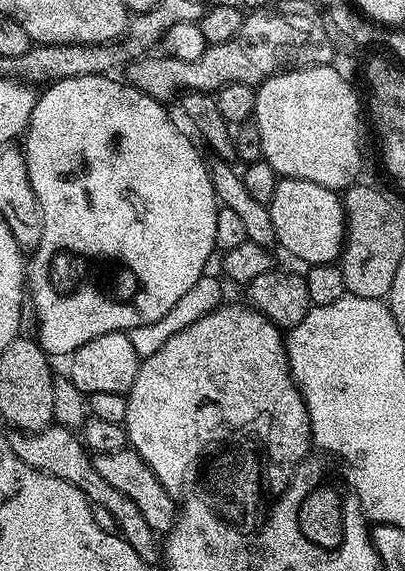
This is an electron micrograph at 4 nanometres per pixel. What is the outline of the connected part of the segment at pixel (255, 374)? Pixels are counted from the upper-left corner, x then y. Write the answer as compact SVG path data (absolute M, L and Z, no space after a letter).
M219 304L207 312L202 314L200 320L195 322L187 322L183 330L178 330L176 336L171 338L163 338L160 352L145 355L141 359L138 371L136 372L136 380L132 380L132 388L126 395L126 441L136 451L140 457L148 464L148 468L152 468L152 472L156 472L156 480L160 480L160 484L164 484L164 488L169 494L182 496L187 493L186 485L190 482L190 477L198 470L198 465L202 462L202 457L209 450L214 450L217 446L222 446L225 442L230 442L233 438L255 438L262 445L262 450L266 453L266 466L264 462L264 486L267 491L272 492L271 495L277 496L289 486L295 474L298 472L299 466L307 461L309 450L312 450L312 439L310 437L310 421L308 420L308 412L306 405L302 399L302 393L298 390L298 385L294 382L294 377L290 374L290 361L286 355L286 339L283 331L272 320L268 320L268 316L264 316L255 310L249 304L243 306L225 306Z

